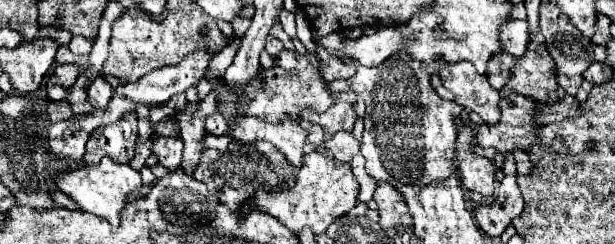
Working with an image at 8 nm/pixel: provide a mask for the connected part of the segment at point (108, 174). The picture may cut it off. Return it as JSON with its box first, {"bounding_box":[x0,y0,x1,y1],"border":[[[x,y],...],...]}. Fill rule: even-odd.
{"bounding_box":[54,158,142,226],"border":[[[102,158],[94,166],[84,164],[82,168],[76,168],[76,170],[58,172],[54,176],[54,184],[64,194],[72,196],[82,206],[82,210],[96,214],[100,218],[106,218],[108,222],[112,222],[112,226],[118,226],[120,210],[126,204],[126,194],[132,190],[138,190],[142,186],[142,180],[140,180],[140,174],[136,170],[132,170],[128,164],[116,164],[110,158]]]}

